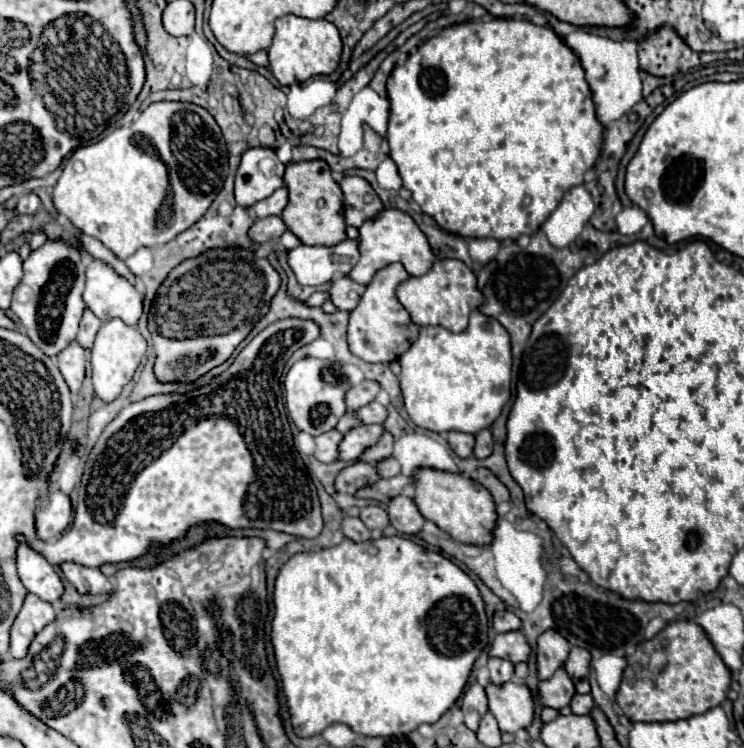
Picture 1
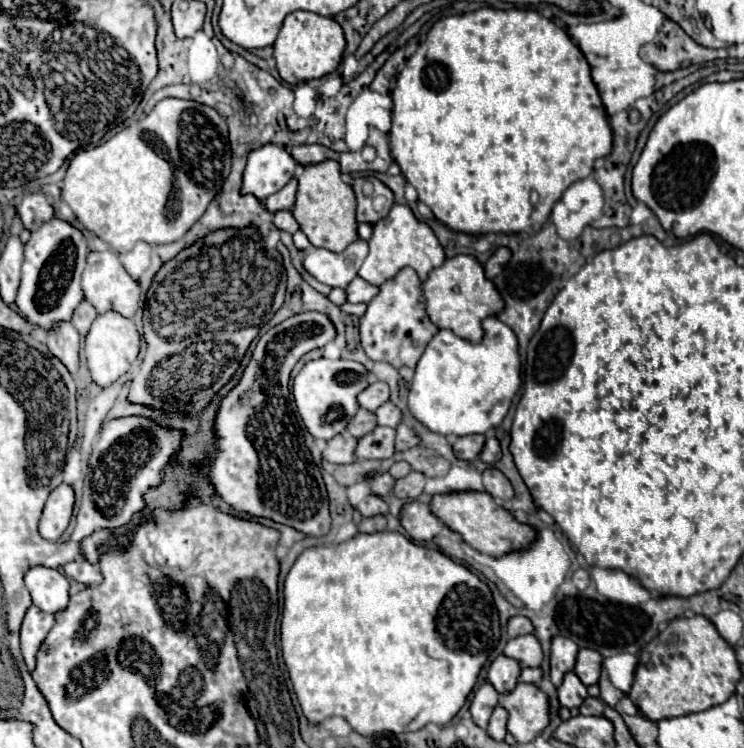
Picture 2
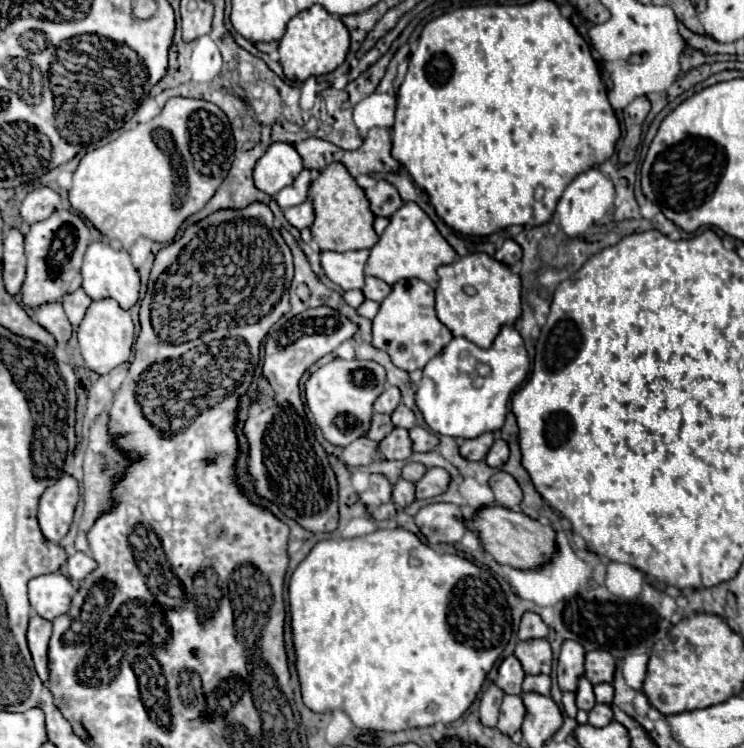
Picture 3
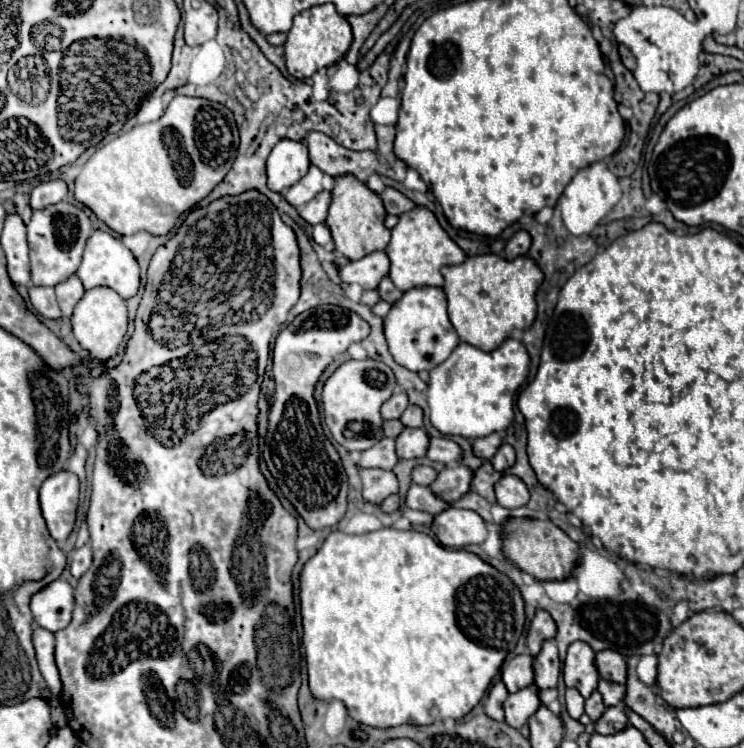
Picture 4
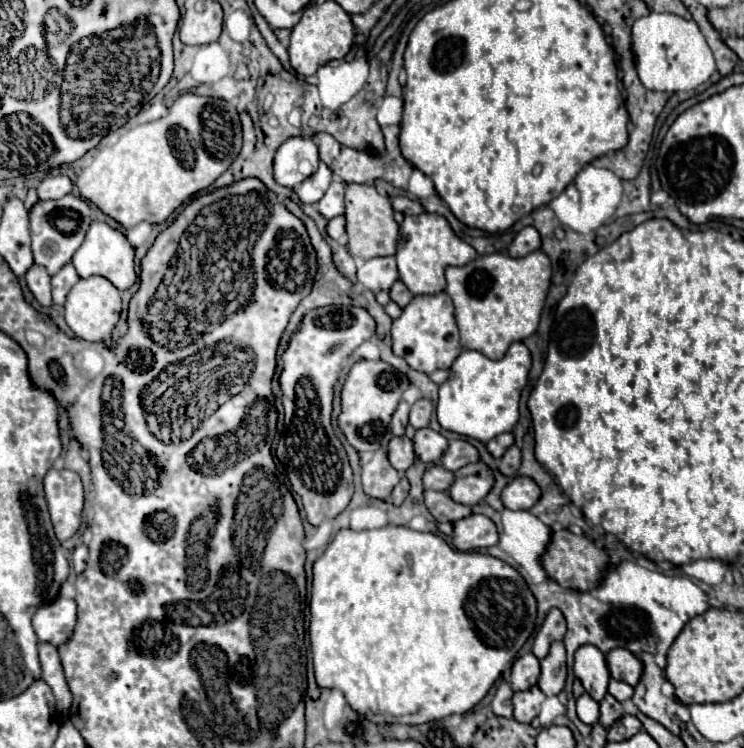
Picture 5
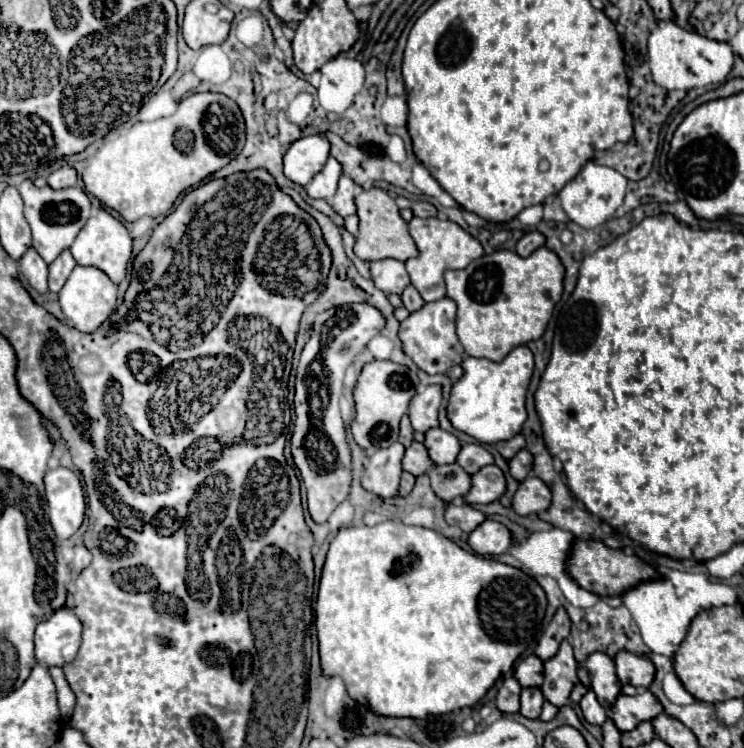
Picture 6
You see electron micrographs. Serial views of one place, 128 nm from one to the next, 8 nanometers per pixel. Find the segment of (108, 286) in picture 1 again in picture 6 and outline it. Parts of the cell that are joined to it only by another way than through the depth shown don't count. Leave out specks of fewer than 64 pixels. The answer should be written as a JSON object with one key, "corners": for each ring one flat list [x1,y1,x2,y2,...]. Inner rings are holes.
{"corners":[[98,208,92,212,92,216,88,218,88,222,84,224,84,228,78,232,78,236,70,246,70,252,78,264,92,264,100,268,116,284,122,282,126,276,126,266,131,259,132,251,133,240,126,226,120,220,116,220,112,214,108,214,104,208]]}

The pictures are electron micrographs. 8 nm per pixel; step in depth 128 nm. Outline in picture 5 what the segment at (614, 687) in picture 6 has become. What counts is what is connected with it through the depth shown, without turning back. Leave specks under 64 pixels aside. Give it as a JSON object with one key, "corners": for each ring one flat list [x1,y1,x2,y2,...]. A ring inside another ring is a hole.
{"corners":[[586,644,584,648,576,650,574,674,580,678,586,692,594,700,600,702,606,696,608,682,610,682,610,670,606,664,606,656,598,648,592,648,590,644]]}

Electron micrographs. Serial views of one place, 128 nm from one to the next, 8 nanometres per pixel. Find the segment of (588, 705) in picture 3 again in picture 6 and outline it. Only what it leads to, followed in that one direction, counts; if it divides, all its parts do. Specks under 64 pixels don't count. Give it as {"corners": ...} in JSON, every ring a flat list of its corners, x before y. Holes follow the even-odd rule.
{"corners":[[642,690,642,694,636,696,622,694,612,708,612,720,622,732,630,732,640,722,650,722,660,714,664,714,664,706,650,690]]}

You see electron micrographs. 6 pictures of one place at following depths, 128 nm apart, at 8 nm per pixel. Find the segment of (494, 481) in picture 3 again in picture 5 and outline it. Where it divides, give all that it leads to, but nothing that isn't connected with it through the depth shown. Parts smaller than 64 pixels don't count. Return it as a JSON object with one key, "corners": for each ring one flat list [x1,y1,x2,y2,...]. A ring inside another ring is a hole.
{"corners":[[516,476,502,492,502,502,508,510,530,510,542,492,540,486,528,476]]}

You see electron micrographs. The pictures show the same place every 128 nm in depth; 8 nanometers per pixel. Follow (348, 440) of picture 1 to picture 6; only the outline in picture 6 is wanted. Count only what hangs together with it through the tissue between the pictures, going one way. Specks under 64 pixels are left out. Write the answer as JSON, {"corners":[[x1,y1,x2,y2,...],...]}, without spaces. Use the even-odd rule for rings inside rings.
{"corners":[[432,428,426,432,424,446,428,448,428,454,434,464,452,464,460,454,462,442,442,428]]}

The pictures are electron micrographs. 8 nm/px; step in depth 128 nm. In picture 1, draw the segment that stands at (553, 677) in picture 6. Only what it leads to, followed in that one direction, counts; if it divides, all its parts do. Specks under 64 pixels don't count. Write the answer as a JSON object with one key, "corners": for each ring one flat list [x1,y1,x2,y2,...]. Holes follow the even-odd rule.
{"corners":[[516,630,516,632,498,634,492,644,490,656,506,658,506,660,518,664,518,662,528,662,530,652,532,652,532,648,530,648,528,640,524,638,524,634,520,630]]}

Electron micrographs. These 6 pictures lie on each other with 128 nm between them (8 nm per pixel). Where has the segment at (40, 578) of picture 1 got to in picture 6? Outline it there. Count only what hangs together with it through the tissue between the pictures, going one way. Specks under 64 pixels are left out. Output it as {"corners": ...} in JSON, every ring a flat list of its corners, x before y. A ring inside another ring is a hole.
{"corners":[[60,608,50,620,40,622,34,638,36,662,48,668,72,662,80,648,80,630,80,620,68,608]]}

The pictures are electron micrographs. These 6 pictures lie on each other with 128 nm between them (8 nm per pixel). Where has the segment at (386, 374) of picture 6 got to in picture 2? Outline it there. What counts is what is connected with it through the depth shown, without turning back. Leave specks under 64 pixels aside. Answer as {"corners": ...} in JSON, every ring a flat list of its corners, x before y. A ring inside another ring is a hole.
{"corners":[[320,358,320,360,312,360,304,364,304,368,294,378,292,394,296,400,298,412,314,438,330,440,346,432,348,422,356,416,360,408,356,396,370,386,366,372,368,370,360,362,354,362,354,360]]}

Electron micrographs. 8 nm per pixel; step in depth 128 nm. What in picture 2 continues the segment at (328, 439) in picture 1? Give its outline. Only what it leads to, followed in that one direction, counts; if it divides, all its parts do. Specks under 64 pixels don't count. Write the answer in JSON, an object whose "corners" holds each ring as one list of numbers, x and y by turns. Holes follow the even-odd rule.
{"corners":[[344,434,328,440,326,450,324,450,324,460,334,462,334,464,350,464,354,462,354,452,358,446,358,438]]}

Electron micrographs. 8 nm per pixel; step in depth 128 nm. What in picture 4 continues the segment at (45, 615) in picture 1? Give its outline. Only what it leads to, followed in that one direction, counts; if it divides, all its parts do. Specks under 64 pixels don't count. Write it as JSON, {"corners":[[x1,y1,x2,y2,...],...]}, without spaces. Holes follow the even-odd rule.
{"corners":[[42,628,34,630,34,648,36,648,36,660,40,666,40,672,52,692,52,696,60,696,62,682,58,676,58,668,54,662,54,634,44,632]]}

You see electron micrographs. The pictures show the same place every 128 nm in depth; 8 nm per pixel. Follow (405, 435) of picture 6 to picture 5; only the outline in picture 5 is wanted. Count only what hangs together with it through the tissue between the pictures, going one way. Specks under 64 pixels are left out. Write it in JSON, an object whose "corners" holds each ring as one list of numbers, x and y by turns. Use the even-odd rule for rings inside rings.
{"corners":[[400,402,400,406,392,414,392,432,394,432,394,436,404,436,404,430,406,430,406,424,408,424,408,412,410,412,410,406,406,402]]}

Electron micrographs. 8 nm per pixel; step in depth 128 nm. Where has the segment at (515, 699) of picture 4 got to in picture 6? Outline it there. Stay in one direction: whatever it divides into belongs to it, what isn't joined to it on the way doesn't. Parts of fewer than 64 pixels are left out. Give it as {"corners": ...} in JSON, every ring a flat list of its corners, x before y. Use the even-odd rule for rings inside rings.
{"corners":[[524,688,522,690,522,698,520,698,520,714,526,718,538,718,542,712,542,704,544,704,544,694,540,688]]}

